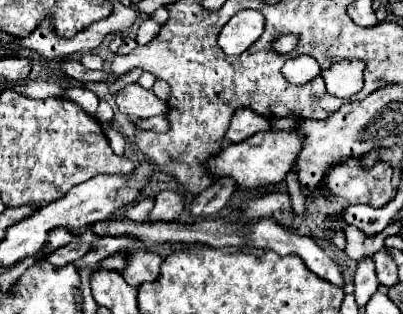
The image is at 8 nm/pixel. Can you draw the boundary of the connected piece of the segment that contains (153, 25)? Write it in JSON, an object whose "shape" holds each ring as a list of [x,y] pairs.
{"shape":[[[151,16],[145,18],[145,22],[139,26],[139,32],[137,32],[137,44],[147,44],[151,42],[151,38],[155,38],[161,30],[161,24],[157,20],[153,20]]]}

